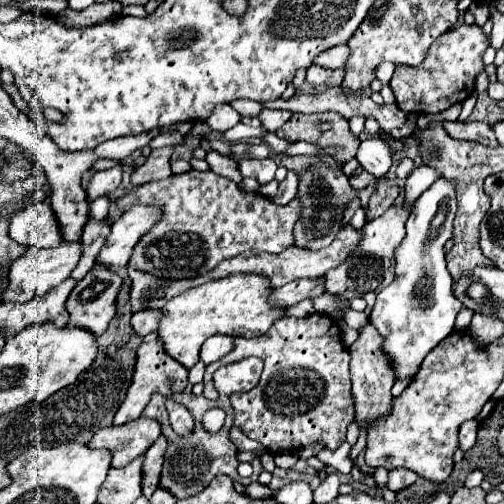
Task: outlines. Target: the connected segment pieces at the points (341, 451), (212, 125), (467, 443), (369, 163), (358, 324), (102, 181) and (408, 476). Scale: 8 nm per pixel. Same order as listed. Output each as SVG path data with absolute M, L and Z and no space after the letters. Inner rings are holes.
M344 442L340 445L335 452L330 449L324 448L318 454L317 458L326 466L331 466L337 472L349 474L353 467L353 461L349 457L349 452L352 446Z
M217 105L213 113L207 119L201 119L199 123L205 123L211 131L225 133L227 129L235 127L241 121L241 115L231 105Z
M475 419L465 421L465 423L461 425L461 429L459 429L459 449L461 449L461 451L467 451L467 449L471 449L471 447L475 445L477 427L479 427L479 423L477 423Z
M367 137L361 141L357 149L357 161L373 177L381 179L391 167L391 151L387 143L381 141L379 137Z
M347 309L347 321L345 321L349 327L355 327L355 329L361 329L363 323L367 323L367 315L363 311L355 311L355 309Z
M117 163L111 169L93 173L93 177L89 179L89 185L87 185L89 201L93 201L93 199L97 199L101 195L113 193L119 187L119 183L121 183L121 163Z
M393 469L393 471L389 471L389 483L387 483L387 487L393 493L397 493L397 491L413 485L415 481L417 481L417 475L413 471L409 471L409 469Z

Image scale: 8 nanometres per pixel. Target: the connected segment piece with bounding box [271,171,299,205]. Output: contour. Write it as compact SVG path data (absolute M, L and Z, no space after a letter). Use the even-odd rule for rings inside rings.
M289 171L285 181L279 183L279 191L275 197L271 197L271 203L277 203L277 205L287 205L295 195L297 195L297 183L299 183L299 177L297 173Z

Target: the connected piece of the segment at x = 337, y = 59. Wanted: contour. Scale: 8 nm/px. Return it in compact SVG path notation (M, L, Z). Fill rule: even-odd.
M335 45L335 47L319 53L319 55L315 57L315 65L327 67L327 69L339 69L339 67L345 65L347 57L349 57L347 45Z

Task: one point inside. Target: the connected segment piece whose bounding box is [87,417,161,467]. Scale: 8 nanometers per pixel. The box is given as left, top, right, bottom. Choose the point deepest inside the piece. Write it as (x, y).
(126, 442)

